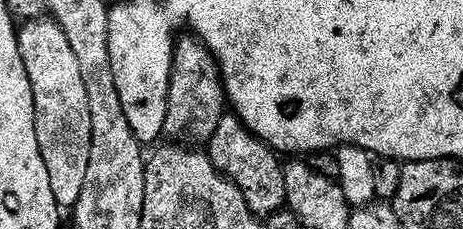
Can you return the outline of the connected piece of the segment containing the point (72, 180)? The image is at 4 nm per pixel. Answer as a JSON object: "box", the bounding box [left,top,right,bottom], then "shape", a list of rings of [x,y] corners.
{"box":[18,17,92,209],"shape":[[[48,17],[33,19],[25,22],[19,28],[18,34],[22,65],[26,65],[26,73],[30,77],[30,89],[34,89],[34,129],[38,137],[38,149],[42,153],[42,161],[46,161],[50,190],[54,193],[54,201],[58,201],[62,209],[71,209],[76,206],[78,197],[82,197],[82,185],[86,185],[86,168],[90,166],[92,134],[86,85],[82,82],[82,73],[74,57],[74,49],[70,49],[70,41],[66,41],[66,33],[55,21]]]}

